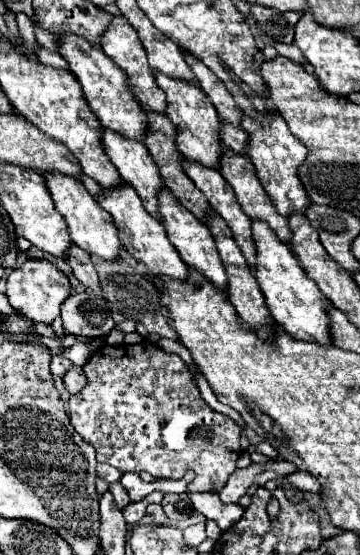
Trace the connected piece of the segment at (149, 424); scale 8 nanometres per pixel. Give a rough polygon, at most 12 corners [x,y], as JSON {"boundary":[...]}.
{"boundary":[[149,340],[69,398],[97,462],[219,492],[241,430]]}

